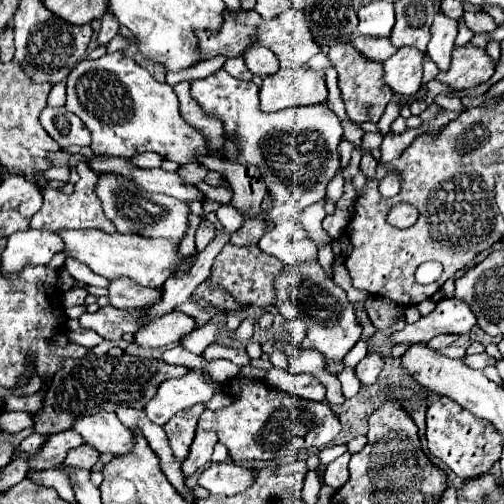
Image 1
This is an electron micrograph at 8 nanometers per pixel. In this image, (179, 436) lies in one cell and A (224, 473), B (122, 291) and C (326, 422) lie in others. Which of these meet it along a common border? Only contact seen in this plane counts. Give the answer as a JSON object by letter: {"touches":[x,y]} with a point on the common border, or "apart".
{"A":"apart","B":"apart","C":{"touches":[197,419]}}

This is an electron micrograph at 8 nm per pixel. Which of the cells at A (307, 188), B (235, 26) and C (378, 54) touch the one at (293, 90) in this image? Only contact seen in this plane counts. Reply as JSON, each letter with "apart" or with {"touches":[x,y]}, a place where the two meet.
{"A":{"touches":[283,109]},"B":{"touches":[293,67]},"C":"apart"}

